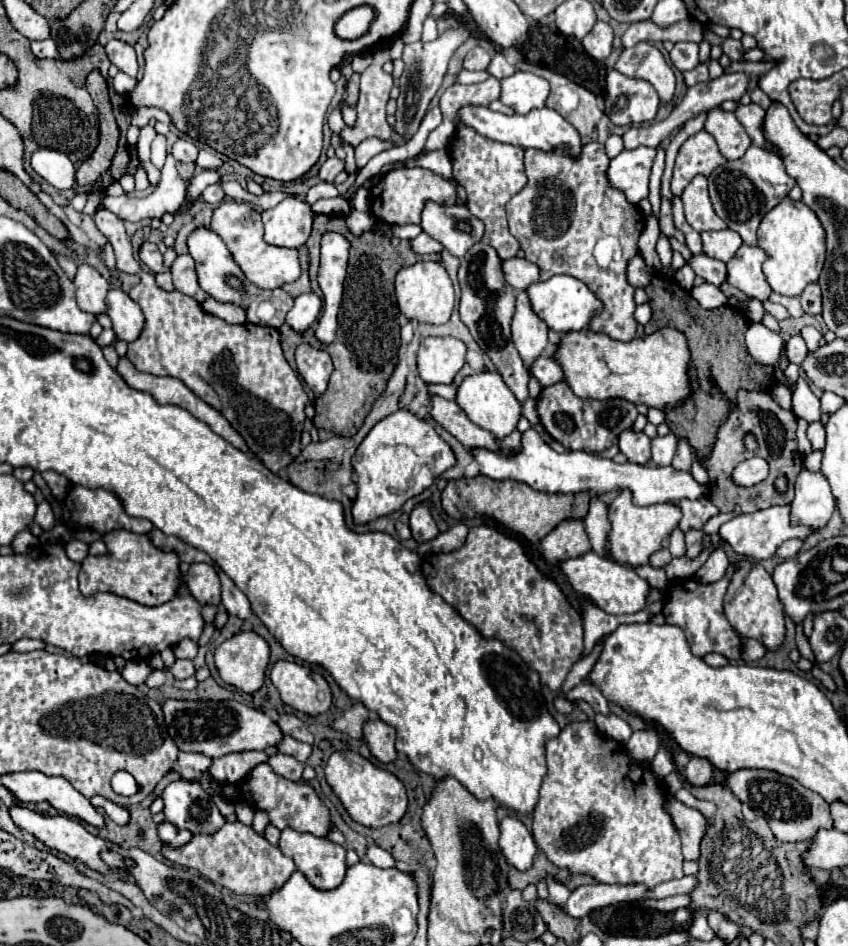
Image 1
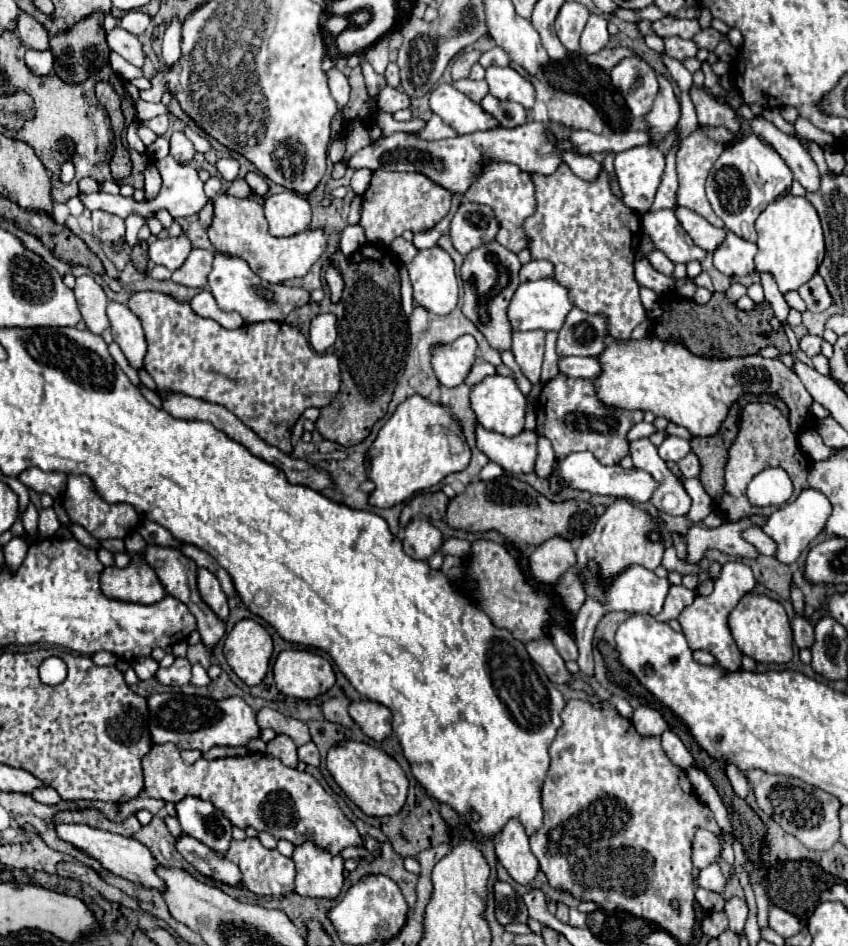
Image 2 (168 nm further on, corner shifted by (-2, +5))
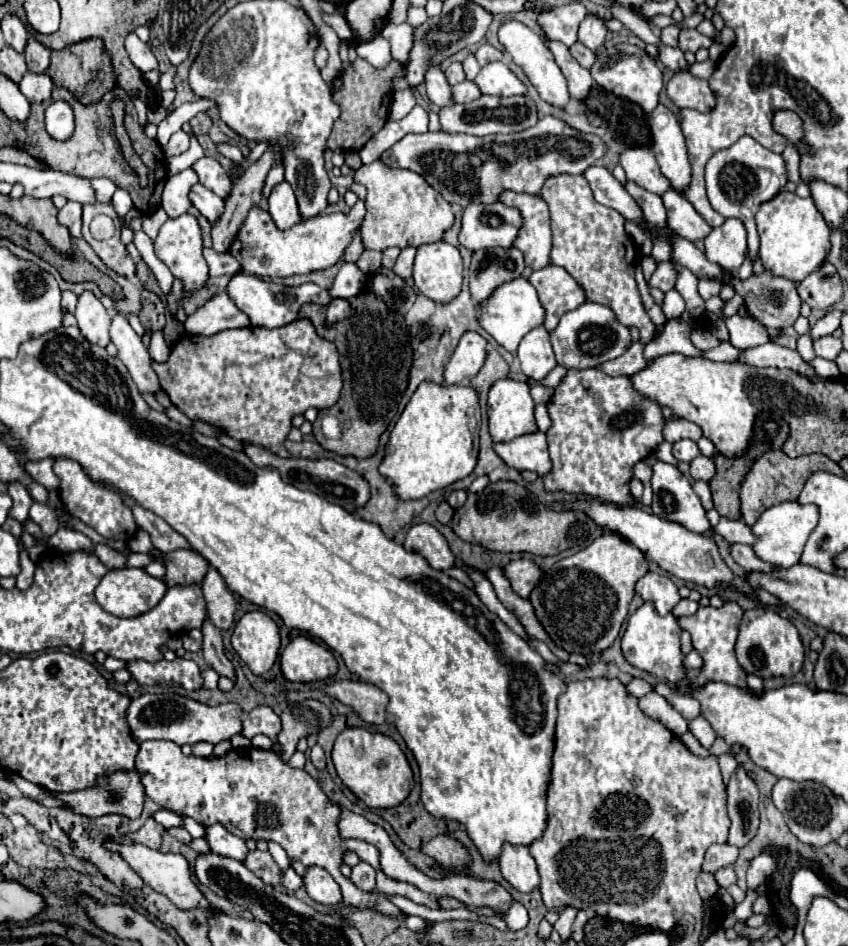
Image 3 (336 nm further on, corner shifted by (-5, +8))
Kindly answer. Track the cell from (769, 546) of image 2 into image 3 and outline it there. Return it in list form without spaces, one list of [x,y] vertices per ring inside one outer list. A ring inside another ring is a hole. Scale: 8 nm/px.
[[[720,518],[718,526],[716,526],[716,532],[722,534],[732,544],[754,544],[756,542],[756,534],[742,520]]]

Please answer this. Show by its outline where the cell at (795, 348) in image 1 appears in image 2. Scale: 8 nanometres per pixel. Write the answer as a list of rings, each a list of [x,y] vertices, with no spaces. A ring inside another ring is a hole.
[[[805,335],[801,341],[799,341],[799,347],[809,355],[819,355],[821,353],[821,343],[823,343],[823,337],[817,337],[817,335]]]

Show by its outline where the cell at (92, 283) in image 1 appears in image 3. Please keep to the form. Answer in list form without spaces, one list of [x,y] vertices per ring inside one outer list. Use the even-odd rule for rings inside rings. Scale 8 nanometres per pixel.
[[[86,290],[78,296],[78,306],[76,306],[74,314],[76,314],[78,328],[84,334],[84,338],[88,338],[90,342],[94,342],[98,346],[106,346],[110,342],[108,310],[102,306],[102,302],[90,290]]]

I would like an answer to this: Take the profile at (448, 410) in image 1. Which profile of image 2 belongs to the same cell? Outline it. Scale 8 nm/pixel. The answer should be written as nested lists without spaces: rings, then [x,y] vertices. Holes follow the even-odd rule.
[[[477,425],[477,447],[497,465],[501,465],[505,469],[505,473],[515,473],[515,475],[521,475],[521,473],[533,473],[533,467],[535,467],[535,461],[537,461],[537,433],[535,431],[523,431],[521,435],[517,437],[505,437],[505,435],[499,435],[499,433],[493,433],[493,431],[487,431],[483,429],[481,425]]]

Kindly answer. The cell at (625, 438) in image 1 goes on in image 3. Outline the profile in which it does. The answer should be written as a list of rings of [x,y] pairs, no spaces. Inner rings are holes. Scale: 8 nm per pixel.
[[[654,454],[646,458],[646,464],[652,468],[652,490],[654,490],[654,500],[652,500],[652,512],[660,518],[678,522],[682,526],[686,526],[692,532],[708,532],[710,524],[706,518],[706,512],[700,504],[700,498],[694,494],[692,484],[682,476],[682,472],[668,462],[658,460]]]

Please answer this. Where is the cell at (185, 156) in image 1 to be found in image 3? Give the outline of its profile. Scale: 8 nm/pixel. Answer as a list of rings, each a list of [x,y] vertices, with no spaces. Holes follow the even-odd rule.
[[[178,130],[178,132],[172,134],[170,142],[164,146],[164,154],[166,154],[166,158],[178,156],[178,154],[186,152],[188,146],[190,146],[190,136],[188,136],[184,130]]]

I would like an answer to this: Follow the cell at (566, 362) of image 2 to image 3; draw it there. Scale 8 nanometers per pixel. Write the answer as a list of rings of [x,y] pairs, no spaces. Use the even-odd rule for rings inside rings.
[[[634,342],[622,356],[604,362],[598,370],[602,370],[608,376],[632,376],[636,370],[642,370],[646,366],[646,360],[642,356],[644,342]]]

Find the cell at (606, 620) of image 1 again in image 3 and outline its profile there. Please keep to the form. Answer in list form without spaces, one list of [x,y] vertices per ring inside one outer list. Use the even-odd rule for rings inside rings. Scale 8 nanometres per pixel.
[[[682,598],[682,600],[674,606],[672,614],[674,614],[676,618],[682,618],[682,616],[688,616],[688,614],[694,614],[696,610],[698,610],[698,602],[694,602],[694,600],[690,600],[690,598]]]

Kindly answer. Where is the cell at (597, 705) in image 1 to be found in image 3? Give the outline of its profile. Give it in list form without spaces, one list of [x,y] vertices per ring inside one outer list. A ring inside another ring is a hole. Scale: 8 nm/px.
[[[648,572],[646,576],[642,576],[636,582],[634,590],[644,602],[654,604],[654,608],[660,616],[668,614],[676,606],[676,602],[680,602],[676,584],[668,576],[660,576],[654,572]]]

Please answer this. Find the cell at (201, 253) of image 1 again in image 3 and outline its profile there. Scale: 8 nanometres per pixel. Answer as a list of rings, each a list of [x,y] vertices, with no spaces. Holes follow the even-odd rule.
[[[238,272],[228,282],[228,296],[250,318],[252,326],[264,326],[264,328],[286,326],[288,322],[294,322],[298,318],[298,310],[306,302],[326,304],[330,318],[336,320],[336,322],[344,320],[348,316],[348,302],[346,300],[332,298],[326,288],[320,288],[316,284],[310,284],[310,282],[290,288],[290,286],[284,286],[284,284],[274,284],[274,282],[266,282],[262,278],[254,278],[252,274],[246,274],[246,272]]]

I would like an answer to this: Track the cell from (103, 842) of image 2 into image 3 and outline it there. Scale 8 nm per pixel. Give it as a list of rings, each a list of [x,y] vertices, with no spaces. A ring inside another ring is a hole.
[[[106,840],[102,846],[108,852],[120,854],[148,886],[152,886],[156,892],[168,896],[178,908],[188,910],[188,908],[196,908],[200,904],[202,894],[200,894],[200,890],[196,888],[196,884],[190,878],[190,866],[188,866],[184,856],[180,856],[180,854],[164,854],[164,852],[152,850],[152,848],[144,846],[144,844],[124,844],[124,842],[116,842],[116,840]]]

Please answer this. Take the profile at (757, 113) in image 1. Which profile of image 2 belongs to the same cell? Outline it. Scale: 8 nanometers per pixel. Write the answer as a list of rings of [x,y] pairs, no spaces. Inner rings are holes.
[[[763,117],[753,119],[749,123],[755,135],[763,135],[775,147],[775,151],[781,155],[781,159],[787,163],[787,167],[793,171],[793,177],[805,187],[805,191],[815,193],[819,189],[821,175],[817,171],[813,157],[805,151],[805,147],[795,137],[785,135]]]

